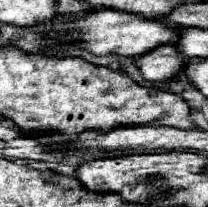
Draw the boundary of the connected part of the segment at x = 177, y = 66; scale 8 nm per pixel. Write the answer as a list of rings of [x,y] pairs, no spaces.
[[[159,45],[155,51],[147,51],[137,61],[137,67],[147,81],[167,81],[175,77],[183,67],[183,55],[175,45]]]

